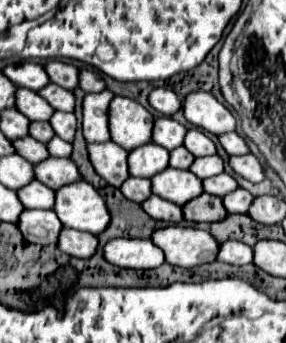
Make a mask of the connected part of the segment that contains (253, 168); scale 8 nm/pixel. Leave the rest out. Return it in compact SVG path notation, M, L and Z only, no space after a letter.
M242 154L242 156L230 156L230 166L232 170L250 180L250 182L262 182L264 180L264 170L254 154Z

